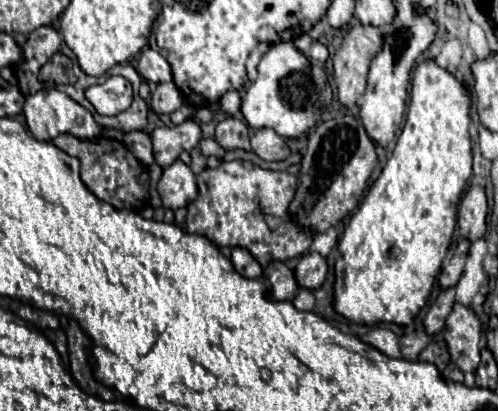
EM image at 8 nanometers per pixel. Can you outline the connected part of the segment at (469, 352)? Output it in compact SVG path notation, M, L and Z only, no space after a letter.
M456 302L452 312L446 318L442 336L446 340L450 360L462 372L474 372L480 362L478 344L480 344L480 336L482 336L482 324L480 324L478 316L472 312L472 308Z

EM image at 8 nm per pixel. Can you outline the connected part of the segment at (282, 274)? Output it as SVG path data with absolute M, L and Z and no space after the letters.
M274 262L266 268L266 278L270 280L270 298L274 300L294 300L294 296L298 294L300 286L294 280L294 272L284 264L284 262Z

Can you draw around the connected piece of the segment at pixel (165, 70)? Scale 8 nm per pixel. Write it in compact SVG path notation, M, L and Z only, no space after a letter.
M146 48L140 54L138 60L138 74L148 82L148 84L160 84L160 82L170 82L172 80L172 70L170 64L152 48Z

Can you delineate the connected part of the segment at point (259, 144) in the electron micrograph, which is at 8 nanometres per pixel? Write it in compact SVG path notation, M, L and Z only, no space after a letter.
M262 128L258 130L252 138L252 150L262 158L262 160L268 160L268 162L280 162L280 160L286 160L290 156L290 148L286 146L284 138L278 136L274 130L268 130L268 128Z

